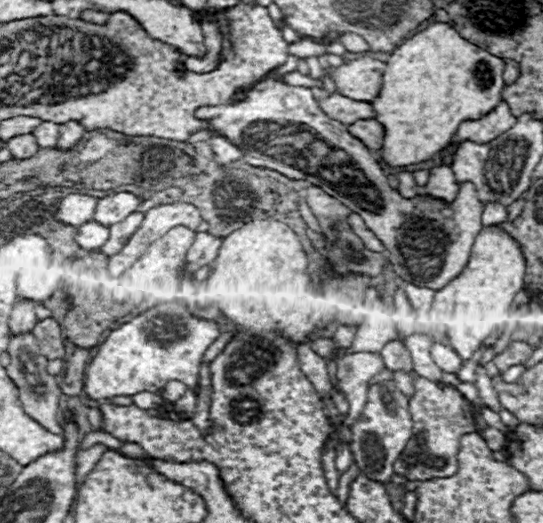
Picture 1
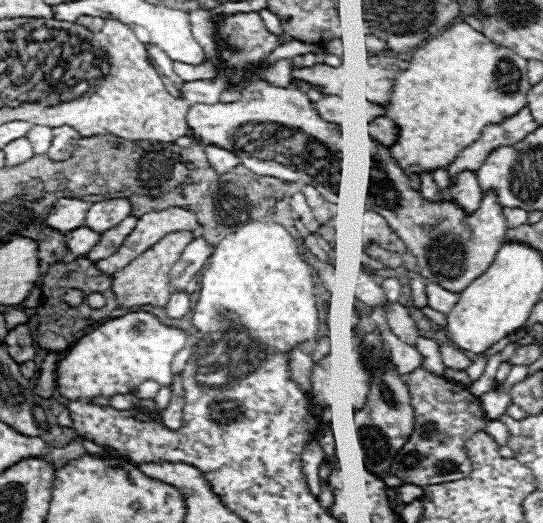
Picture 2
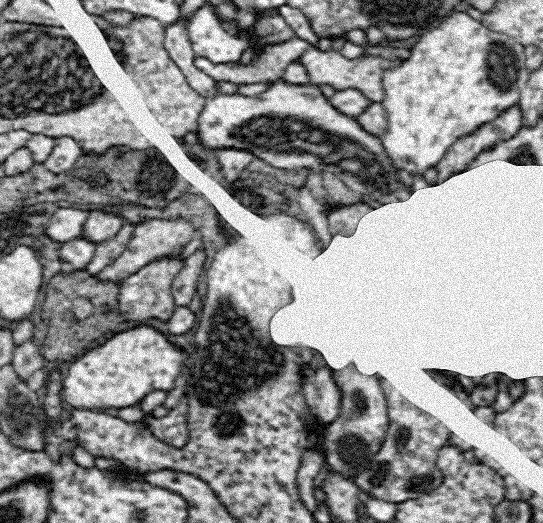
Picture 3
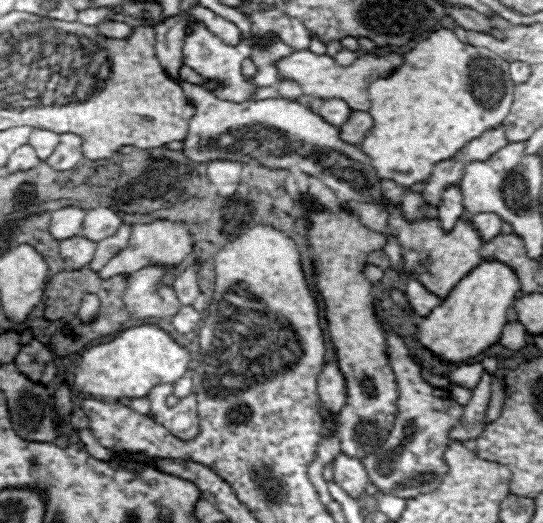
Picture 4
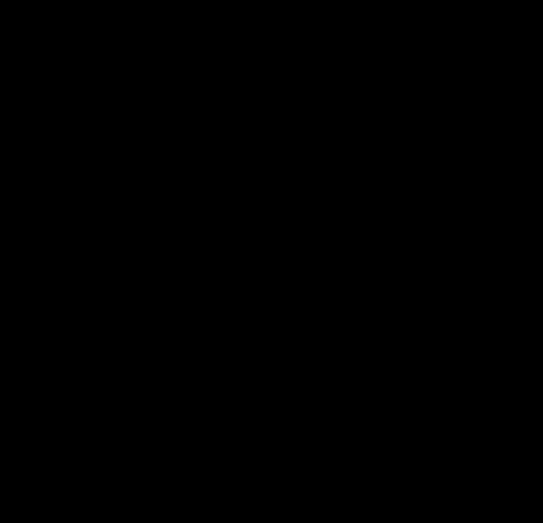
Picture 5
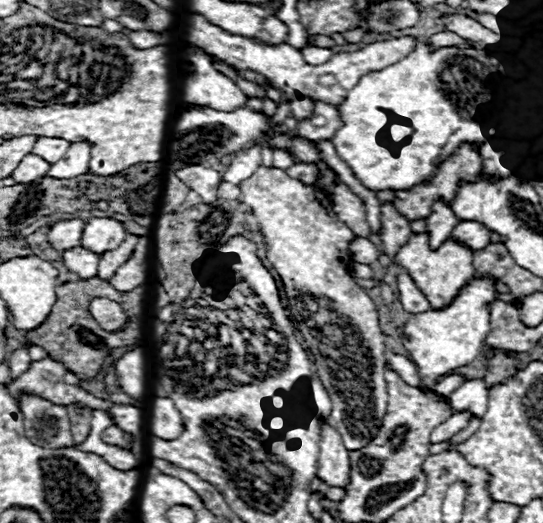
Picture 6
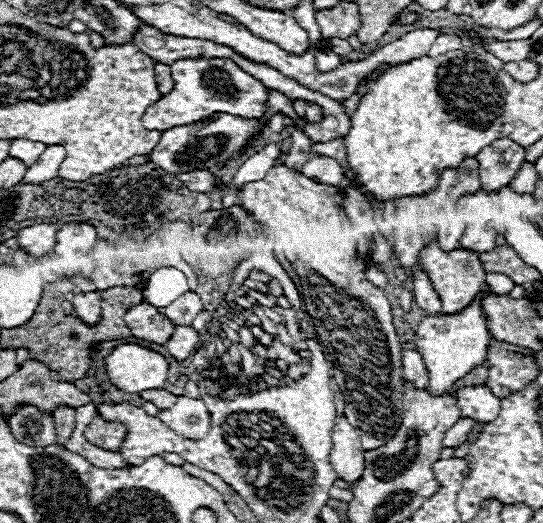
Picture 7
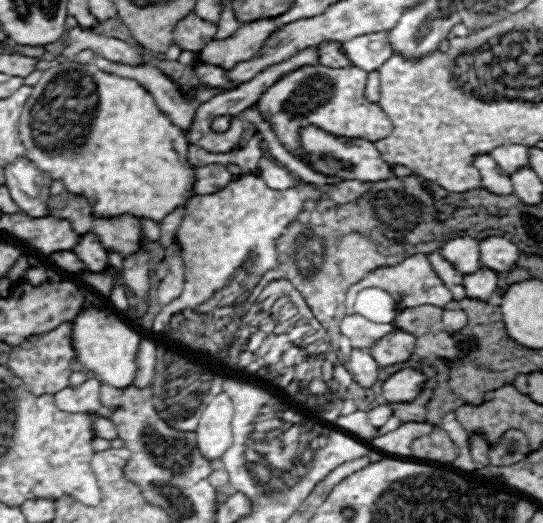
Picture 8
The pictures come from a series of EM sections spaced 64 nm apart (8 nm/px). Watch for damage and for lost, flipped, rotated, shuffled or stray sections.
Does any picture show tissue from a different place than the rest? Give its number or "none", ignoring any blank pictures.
none

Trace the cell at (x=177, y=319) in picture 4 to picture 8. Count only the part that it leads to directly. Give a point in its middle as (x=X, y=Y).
(x=364, y=369)

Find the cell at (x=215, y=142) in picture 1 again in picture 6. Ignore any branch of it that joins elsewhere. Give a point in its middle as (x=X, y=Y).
(x=204, y=180)

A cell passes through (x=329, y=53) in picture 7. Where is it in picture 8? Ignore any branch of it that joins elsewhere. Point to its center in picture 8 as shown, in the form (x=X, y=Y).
(x=212, y=77)

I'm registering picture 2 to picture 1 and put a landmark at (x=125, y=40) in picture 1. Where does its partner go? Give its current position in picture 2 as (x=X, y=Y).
(x=116, y=42)

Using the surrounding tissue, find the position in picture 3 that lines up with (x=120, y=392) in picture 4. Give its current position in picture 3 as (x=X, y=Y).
(x=109, y=402)

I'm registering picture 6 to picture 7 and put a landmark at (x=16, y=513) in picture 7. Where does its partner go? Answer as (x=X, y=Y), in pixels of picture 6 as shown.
(x=29, y=516)

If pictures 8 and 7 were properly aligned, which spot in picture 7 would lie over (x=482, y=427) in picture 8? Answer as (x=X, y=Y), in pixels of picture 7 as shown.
(x=58, y=409)

